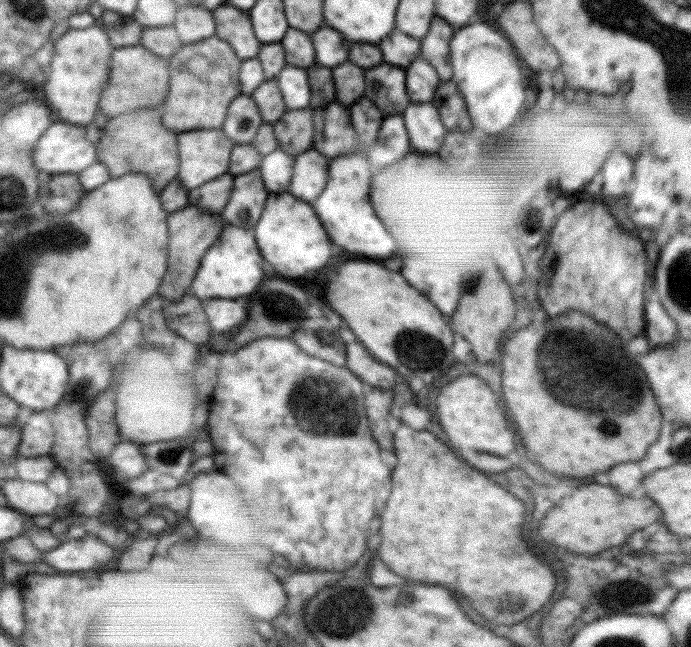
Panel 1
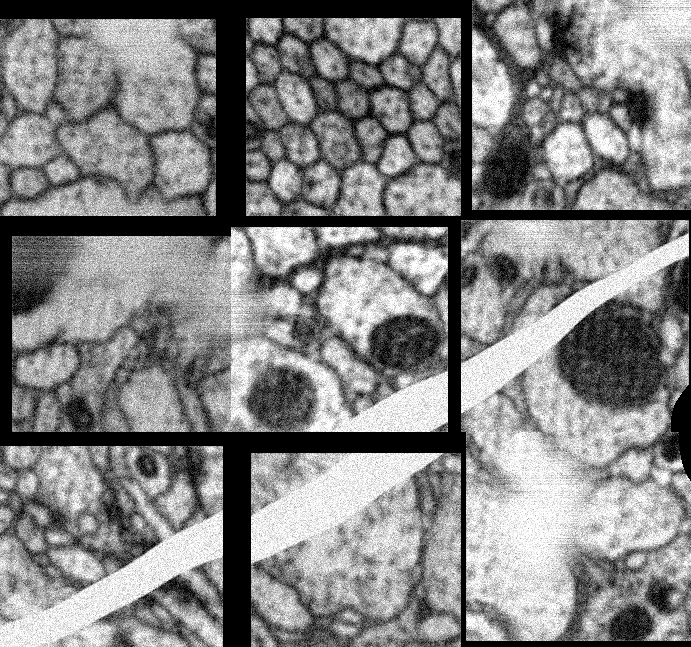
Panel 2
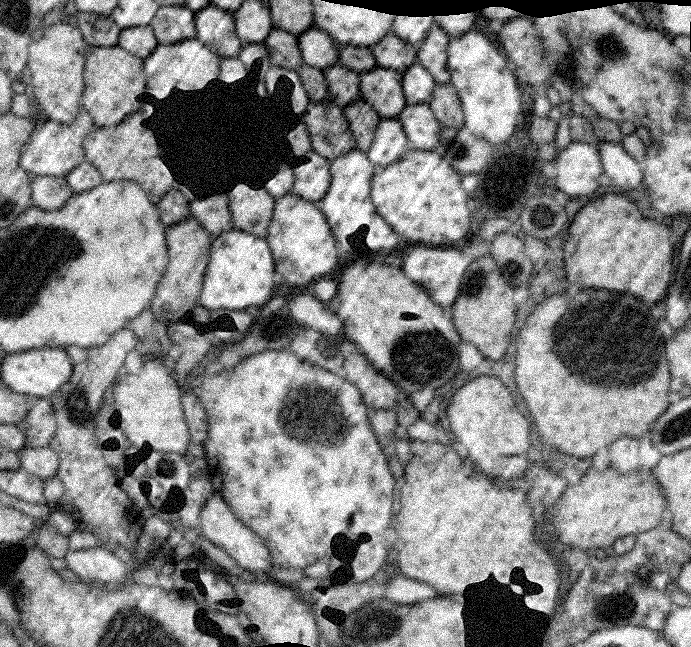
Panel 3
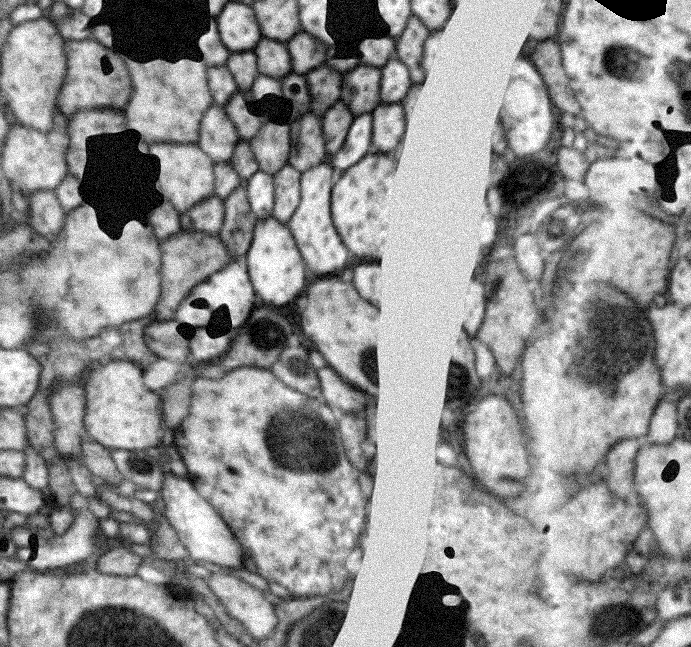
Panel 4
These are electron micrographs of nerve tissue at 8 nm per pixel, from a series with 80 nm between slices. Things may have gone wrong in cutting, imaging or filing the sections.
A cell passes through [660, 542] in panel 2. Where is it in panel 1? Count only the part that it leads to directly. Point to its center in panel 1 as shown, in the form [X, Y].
[593, 521]

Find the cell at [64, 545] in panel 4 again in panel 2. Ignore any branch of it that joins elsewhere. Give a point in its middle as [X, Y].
[76, 562]

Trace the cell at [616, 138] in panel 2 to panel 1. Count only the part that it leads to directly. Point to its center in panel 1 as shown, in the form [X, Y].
[616, 172]

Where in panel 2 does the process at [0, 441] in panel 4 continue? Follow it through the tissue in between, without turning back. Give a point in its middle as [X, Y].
[47, 418]

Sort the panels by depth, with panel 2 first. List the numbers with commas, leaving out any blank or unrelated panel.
2, 3, 1, 4

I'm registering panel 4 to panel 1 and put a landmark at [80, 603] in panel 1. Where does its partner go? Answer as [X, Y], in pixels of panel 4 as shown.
[65, 604]

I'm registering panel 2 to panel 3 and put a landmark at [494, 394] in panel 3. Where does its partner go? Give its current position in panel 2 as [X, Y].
[501, 411]

